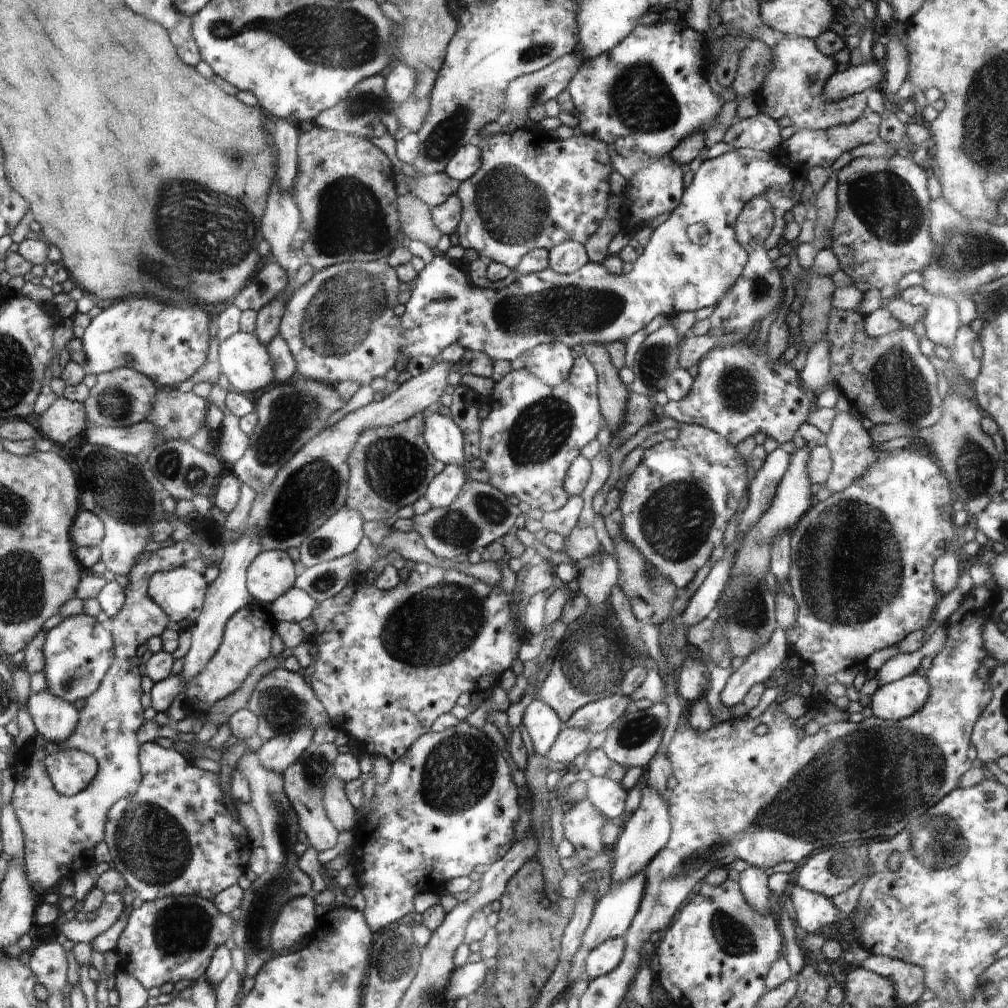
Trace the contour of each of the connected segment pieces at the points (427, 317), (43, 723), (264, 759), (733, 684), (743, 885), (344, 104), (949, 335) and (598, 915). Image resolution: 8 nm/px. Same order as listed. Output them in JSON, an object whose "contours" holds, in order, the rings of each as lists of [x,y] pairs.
{"contours":[[[[737,149],[733,152],[720,155],[715,158],[707,159],[702,162],[697,162],[695,167],[695,174],[693,176],[692,184],[685,190],[681,198],[681,204],[670,214],[670,218],[662,222],[657,228],[653,230],[651,238],[641,254],[634,262],[633,268],[628,274],[610,272],[602,263],[588,261],[582,268],[576,272],[568,273],[567,275],[558,275],[552,269],[546,267],[544,270],[519,275],[517,279],[509,286],[501,290],[493,290],[490,288],[477,287],[473,281],[468,281],[468,278],[455,265],[450,263],[445,256],[435,256],[435,258],[426,265],[420,272],[417,272],[416,280],[411,288],[412,295],[405,304],[404,314],[401,316],[402,326],[405,327],[408,342],[412,344],[412,350],[416,350],[416,354],[425,354],[434,360],[440,358],[440,354],[453,342],[459,342],[465,349],[474,350],[474,352],[484,352],[493,361],[505,360],[512,362],[518,356],[526,354],[528,348],[533,349],[535,346],[548,343],[564,343],[566,346],[581,349],[584,345],[593,345],[594,343],[602,343],[603,345],[610,344],[614,341],[626,342],[632,334],[638,332],[641,328],[648,326],[656,316],[666,316],[672,318],[679,312],[688,312],[700,310],[700,308],[708,308],[708,306],[716,306],[721,300],[722,295],[737,281],[737,278],[742,274],[742,269],[747,263],[748,255],[746,251],[738,244],[735,237],[734,224],[737,221],[738,215],[744,208],[744,205],[754,197],[766,197],[773,206],[773,213],[775,214],[775,225],[771,230],[770,236],[765,240],[765,249],[767,251],[774,250],[779,246],[780,239],[783,237],[786,223],[784,221],[784,214],[788,210],[792,210],[795,204],[801,202],[800,198],[804,187],[809,184],[806,176],[802,174],[799,169],[799,164],[792,160],[788,160],[786,156],[772,156],[771,152],[757,151],[754,149]]],[[[50,690],[30,693],[26,702],[37,732],[51,743],[62,743],[77,729],[80,712]]],[[[304,725],[291,734],[264,741],[257,750],[261,765],[266,770],[283,775],[309,748],[312,732],[314,728],[311,725]]],[[[778,627],[770,640],[760,650],[746,657],[744,664],[728,678],[720,693],[722,706],[732,708],[743,702],[754,684],[768,683],[772,672],[786,660],[789,647],[786,630]]],[[[748,867],[740,873],[738,884],[742,894],[761,915],[768,915],[770,912],[770,892],[768,879],[762,869]]],[[[382,76],[366,78],[366,82],[362,82],[362,86],[358,86],[358,90],[354,90],[354,94],[350,94],[350,98],[346,98],[346,101],[340,101],[336,106],[318,114],[314,124],[323,129],[349,135],[369,133],[373,125],[380,121],[383,112],[400,112],[400,106],[392,102],[388,96],[386,81]]],[[[930,295],[926,308],[922,318],[924,326],[921,329],[924,330],[924,336],[934,344],[941,344],[949,349],[959,338],[961,320],[957,304],[944,295]]],[[[645,870],[633,876],[623,883],[612,882],[611,890],[598,900],[588,926],[585,928],[581,938],[580,948],[575,952],[571,969],[568,976],[570,984],[575,984],[578,980],[586,978],[586,959],[590,951],[597,949],[603,942],[616,937],[624,937],[630,928],[632,928],[634,917],[641,906],[641,898],[646,890],[647,876]]]]}

